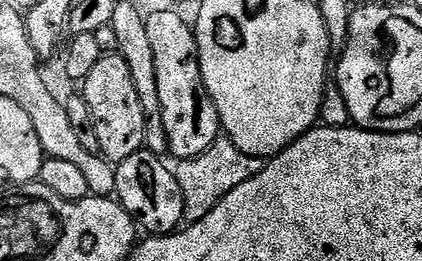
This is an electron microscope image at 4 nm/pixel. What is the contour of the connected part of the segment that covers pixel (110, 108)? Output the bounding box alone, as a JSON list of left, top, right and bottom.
[82,55,146,161]

